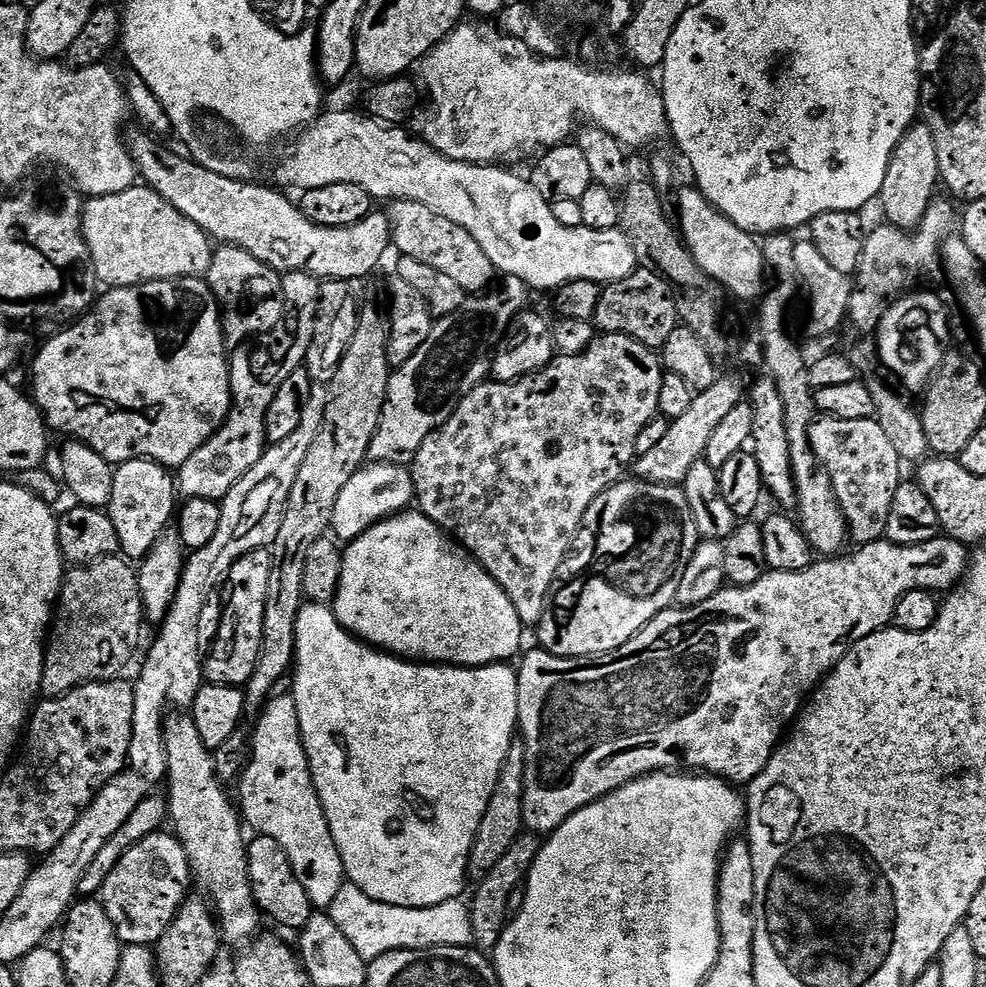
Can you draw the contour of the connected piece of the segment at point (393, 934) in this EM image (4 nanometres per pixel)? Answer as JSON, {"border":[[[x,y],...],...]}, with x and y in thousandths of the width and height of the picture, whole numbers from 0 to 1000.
{"border":[[[350,894],[343,902],[339,914],[335,914],[331,927],[337,931],[339,938],[343,938],[343,942],[347,942],[347,946],[351,946],[352,952],[359,957],[359,963],[363,963],[369,973],[376,975],[400,963],[476,959],[480,955],[477,922],[475,916],[469,913],[463,910],[431,920],[396,918],[375,910],[362,896]]]}

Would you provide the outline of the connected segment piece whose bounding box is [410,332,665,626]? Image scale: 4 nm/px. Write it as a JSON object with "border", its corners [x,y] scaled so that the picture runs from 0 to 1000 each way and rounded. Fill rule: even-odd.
{"border":[[[622,336],[605,339],[600,350],[584,361],[565,360],[553,373],[539,377],[537,381],[530,381],[528,385],[492,387],[474,397],[467,405],[458,422],[444,436],[440,436],[440,440],[436,440],[432,448],[428,448],[424,460],[418,465],[416,477],[418,491],[422,493],[420,507],[425,518],[436,524],[441,531],[459,544],[467,554],[473,556],[491,574],[497,582],[497,586],[501,586],[505,594],[509,594],[513,606],[521,610],[521,618],[525,618],[525,626],[533,634],[547,633],[550,622],[557,619],[558,605],[569,583],[567,580],[572,571],[572,562],[581,558],[582,548],[585,543],[589,542],[594,517],[598,517],[602,505],[630,485],[636,479],[633,477],[636,474],[638,477],[639,471],[644,467],[647,440],[651,440],[651,432],[665,425],[668,418],[667,395],[671,391],[673,379],[674,374],[671,372],[670,362],[654,349],[649,349],[638,340]]]}

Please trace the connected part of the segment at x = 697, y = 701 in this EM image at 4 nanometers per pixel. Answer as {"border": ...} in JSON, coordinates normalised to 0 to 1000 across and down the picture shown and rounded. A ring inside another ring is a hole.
{"border":[[[954,542],[943,549],[935,549],[927,553],[906,551],[898,545],[887,547],[885,551],[877,551],[867,556],[865,563],[853,562],[851,565],[832,565],[812,580],[776,579],[769,590],[756,596],[735,594],[724,606],[716,606],[703,616],[683,614],[669,620],[652,636],[635,655],[627,655],[627,659],[606,663],[605,665],[563,665],[551,657],[541,656],[541,661],[532,660],[526,666],[527,673],[523,677],[525,687],[525,735],[526,749],[531,751],[531,838],[540,845],[559,845],[569,839],[587,819],[601,815],[613,806],[626,802],[631,796],[651,786],[659,786],[662,782],[685,782],[697,780],[702,784],[728,786],[743,796],[762,794],[781,772],[787,763],[793,747],[800,741],[801,735],[811,724],[822,702],[832,690],[844,680],[844,677],[874,646],[902,635],[906,631],[911,610],[923,598],[935,598],[950,602],[960,601],[977,589],[984,574],[983,552]]]}

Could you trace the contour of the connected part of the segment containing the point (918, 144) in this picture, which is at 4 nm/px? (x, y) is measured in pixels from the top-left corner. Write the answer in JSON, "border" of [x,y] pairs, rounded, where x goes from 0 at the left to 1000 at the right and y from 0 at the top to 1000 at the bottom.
{"border":[[[930,124],[913,141],[899,168],[899,180],[895,180],[895,193],[890,200],[890,208],[897,214],[896,222],[908,231],[930,231],[935,221],[939,221],[939,213],[950,198],[949,186],[951,190],[953,185],[951,148],[947,148],[947,136],[940,125]]]}

